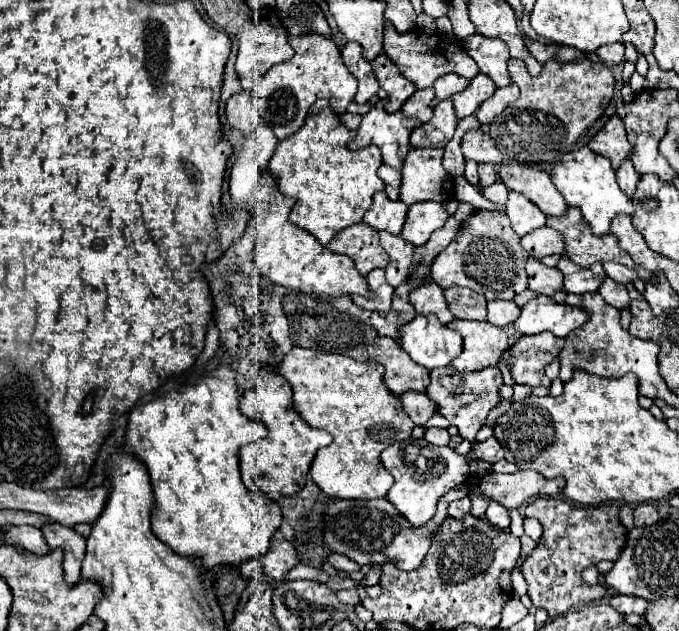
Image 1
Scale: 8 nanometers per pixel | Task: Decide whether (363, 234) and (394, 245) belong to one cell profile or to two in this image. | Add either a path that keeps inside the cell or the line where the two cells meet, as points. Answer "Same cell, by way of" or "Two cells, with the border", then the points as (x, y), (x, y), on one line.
Two cells, with the border (378, 231), (380, 244), (382, 245), (382, 248), (386, 250), (387, 255), (389, 256), (389, 264), (386, 266), (385, 269)

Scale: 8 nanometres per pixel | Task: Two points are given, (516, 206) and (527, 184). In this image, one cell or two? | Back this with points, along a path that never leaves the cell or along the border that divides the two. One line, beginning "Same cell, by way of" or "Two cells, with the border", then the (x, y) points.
Two cells, with the border (509, 191), (520, 191), (527, 198), (527, 201), (534, 202), (547, 217)

